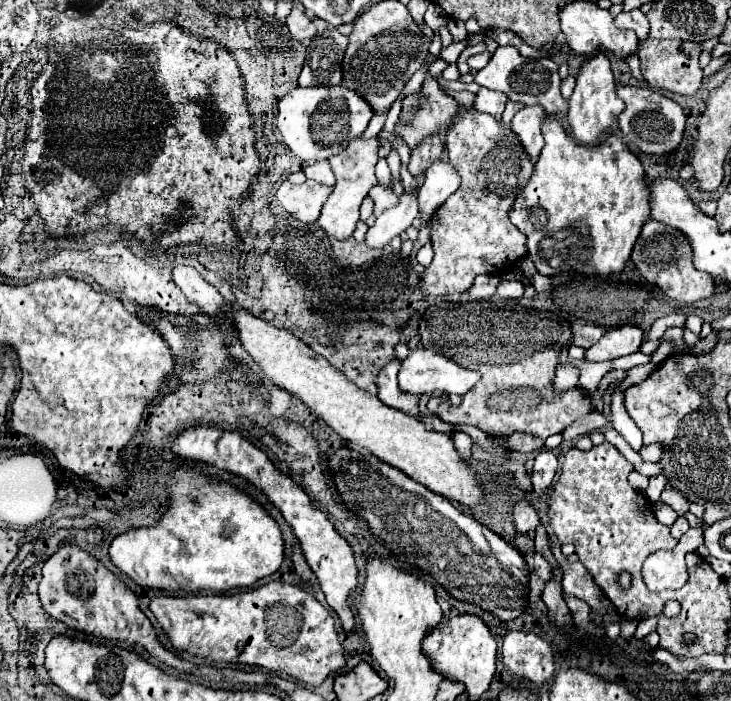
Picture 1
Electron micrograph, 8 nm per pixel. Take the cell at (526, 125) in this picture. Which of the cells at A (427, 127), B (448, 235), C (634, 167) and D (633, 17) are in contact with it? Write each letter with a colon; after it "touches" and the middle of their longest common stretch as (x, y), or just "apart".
A: apart
B: touches (520, 142)
C: touches (543, 138)
D: apart

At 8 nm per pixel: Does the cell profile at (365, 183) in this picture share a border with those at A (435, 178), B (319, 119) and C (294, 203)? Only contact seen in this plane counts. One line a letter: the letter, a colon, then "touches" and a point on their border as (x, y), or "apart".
A: apart
B: touches (345, 148)
C: touches (324, 203)

